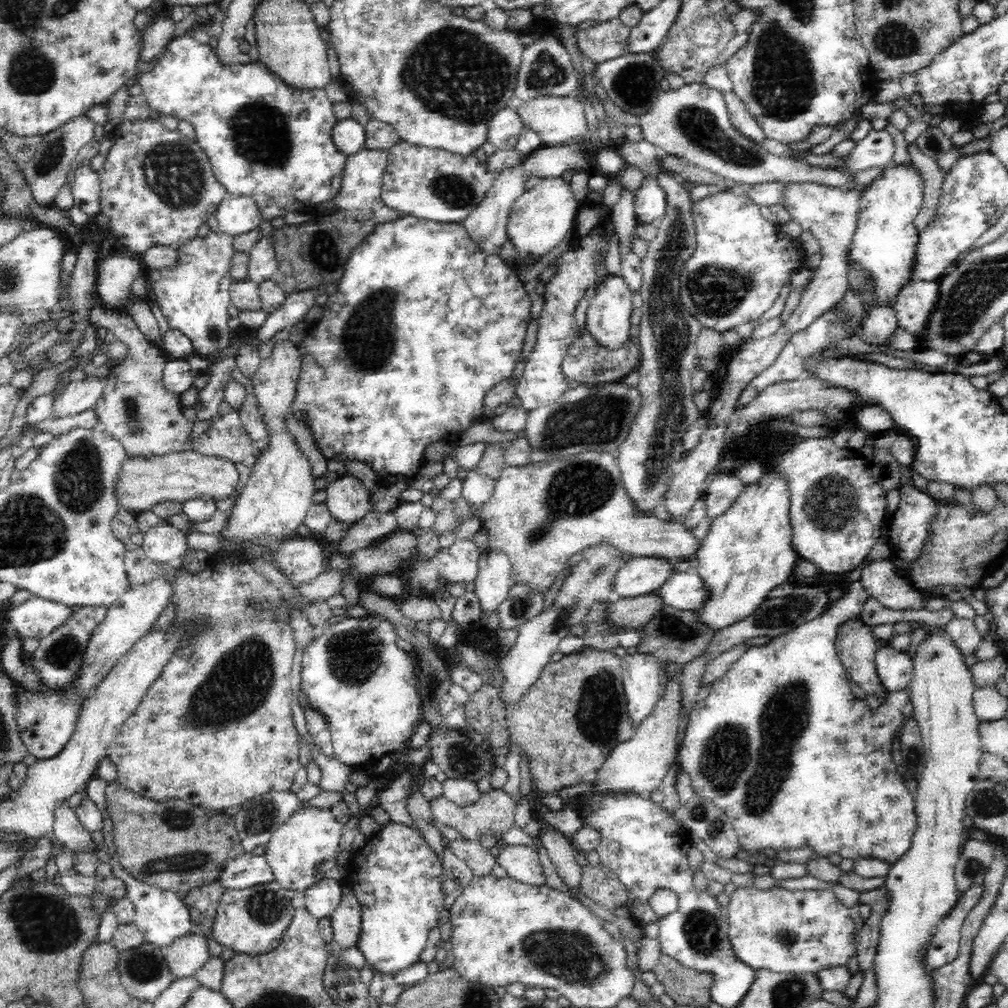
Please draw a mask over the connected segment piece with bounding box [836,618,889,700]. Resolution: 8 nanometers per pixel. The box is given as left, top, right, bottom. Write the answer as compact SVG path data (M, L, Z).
M862 619L842 624L837 638L837 654L850 680L858 683L866 695L889 698L888 692L878 677L875 654L878 644L872 627Z

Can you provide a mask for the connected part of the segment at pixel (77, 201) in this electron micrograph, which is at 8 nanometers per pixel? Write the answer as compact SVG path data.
M82 165L74 168L74 174L71 188L74 205L92 219L101 213L101 184L98 171L90 165Z

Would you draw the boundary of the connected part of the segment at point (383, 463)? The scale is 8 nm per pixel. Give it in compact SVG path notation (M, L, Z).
M403 215L392 222L377 225L374 232L347 258L337 291L329 296L324 304L322 320L314 326L314 330L308 332L308 336L304 338L299 348L302 357L301 370L290 412L298 420L304 420L310 426L316 444L326 456L326 460L332 458L340 462L348 458L362 460L382 476L383 486L396 485L406 476L419 472L420 466L424 465L420 462L424 460L424 450L428 444L443 440L455 432L462 434L474 422L480 422L485 394L502 380L510 378L523 352L526 328L531 320L533 298L526 293L524 284L518 279L518 270L522 265L506 264L499 254L482 251L482 248L469 238L460 222L444 223Z

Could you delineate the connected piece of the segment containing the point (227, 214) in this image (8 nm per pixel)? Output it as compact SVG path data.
M249 197L224 198L215 217L219 222L218 230L232 237L258 229L262 221L257 204Z

